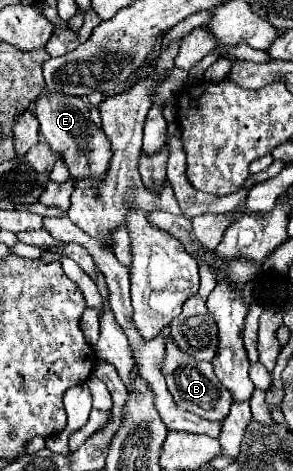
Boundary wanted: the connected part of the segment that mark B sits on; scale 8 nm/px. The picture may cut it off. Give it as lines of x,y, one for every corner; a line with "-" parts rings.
164,327
160,331
160,335
166,341
166,355
164,355
164,361
162,361
162,373
166,377
168,391
172,393
176,405
186,409
186,411
192,411
192,413
196,413
200,417
206,417
208,421
222,421
230,411
232,395
228,393
228,389
224,389
224,385
220,385
218,377
214,375
212,363
196,361
188,353
180,351
178,345
170,337
170,327

